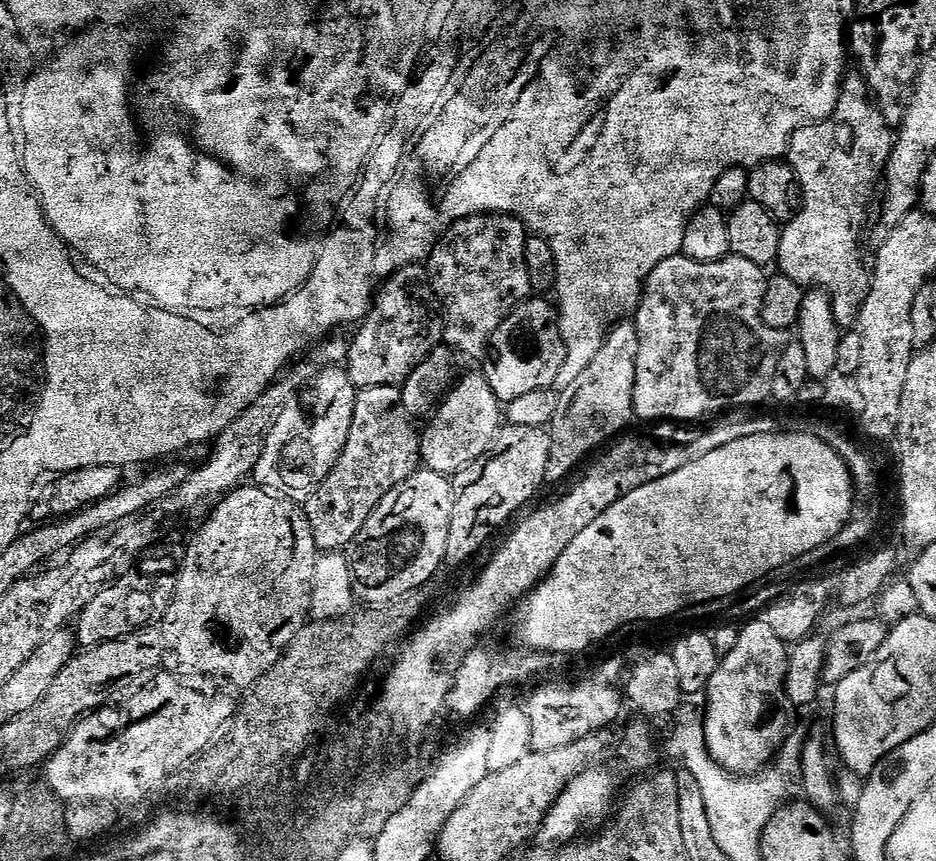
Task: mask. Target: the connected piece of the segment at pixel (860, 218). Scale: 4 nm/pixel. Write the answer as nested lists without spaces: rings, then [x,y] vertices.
[[[859,74],[845,75],[840,86],[840,97],[836,100],[834,110],[827,116],[820,124],[807,124],[805,128],[799,128],[794,135],[788,139],[788,146],[786,149],[786,162],[792,167],[792,173],[796,176],[796,182],[800,190],[800,203],[791,220],[783,225],[780,233],[780,245],[778,246],[776,254],[776,264],[779,271],[786,278],[790,278],[795,284],[803,286],[808,290],[819,290],[830,297],[831,311],[833,318],[837,325],[848,326],[855,325],[856,315],[860,312],[860,302],[864,299],[866,291],[866,264],[860,261],[860,235],[864,232],[864,223],[868,220],[868,203],[872,200],[872,191],[876,188],[876,180],[881,179],[882,171],[888,162],[888,155],[892,152],[894,143],[893,133],[887,132],[886,121],[883,113],[876,107],[868,90],[868,84],[865,83],[863,76]]]

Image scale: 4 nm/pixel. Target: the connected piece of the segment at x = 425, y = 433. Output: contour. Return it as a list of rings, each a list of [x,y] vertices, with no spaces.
[[[483,371],[466,373],[450,388],[443,393],[434,411],[427,417],[428,425],[419,433],[419,459],[429,472],[455,474],[461,471],[487,445],[502,424],[501,401],[497,400],[494,390],[490,390],[490,382],[486,382]]]

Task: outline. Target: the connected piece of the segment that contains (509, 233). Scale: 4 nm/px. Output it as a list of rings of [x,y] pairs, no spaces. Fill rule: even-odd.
[[[477,214],[447,225],[431,245],[426,256],[426,284],[434,300],[436,295],[440,303],[440,312],[444,315],[443,343],[453,353],[465,352],[468,356],[479,357],[487,349],[488,339],[494,330],[498,330],[498,322],[502,322],[509,308],[513,308],[519,301],[529,299],[533,286],[528,281],[524,266],[525,239],[526,229],[515,216]]]

